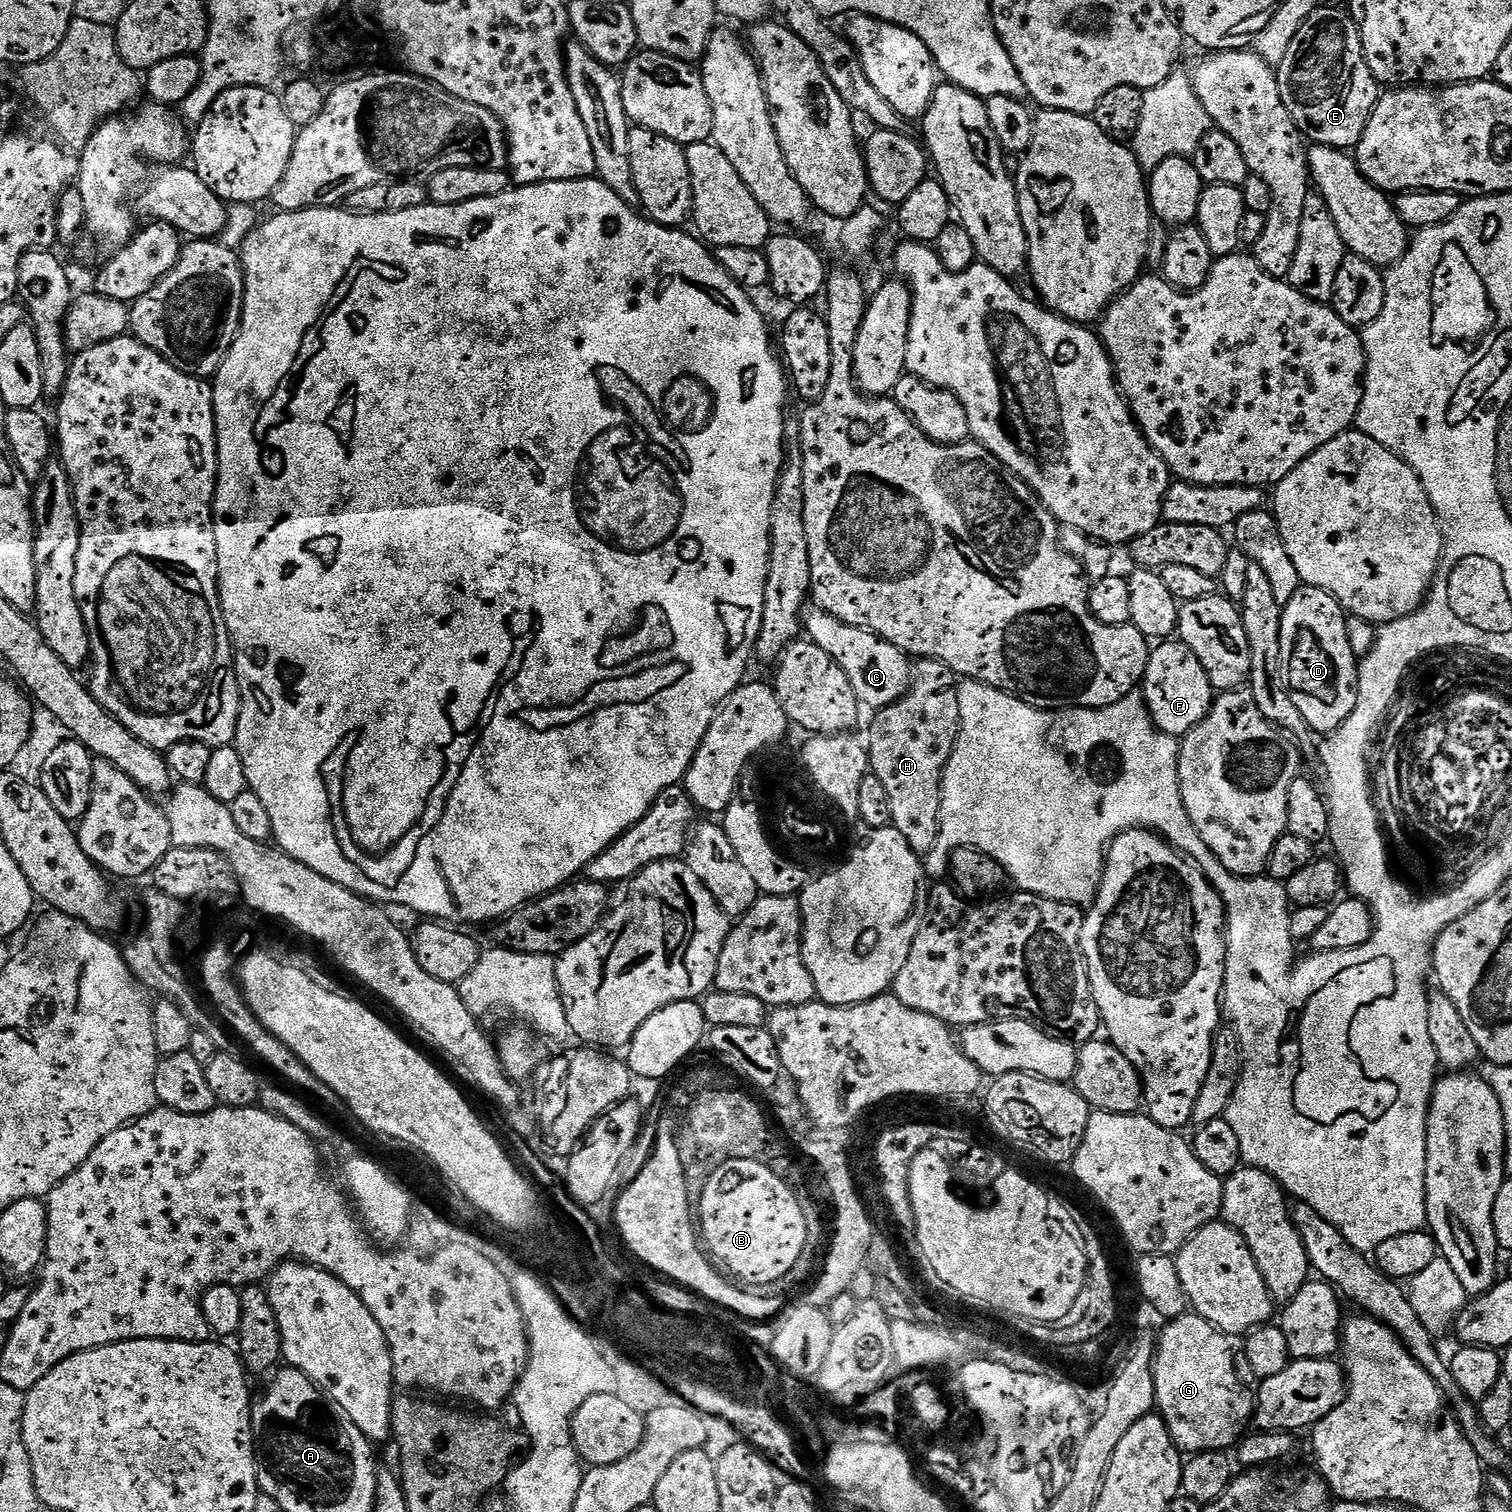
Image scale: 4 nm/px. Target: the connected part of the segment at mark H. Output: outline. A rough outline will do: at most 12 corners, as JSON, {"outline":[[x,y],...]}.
{"outline":[[915,661],[868,728],[891,827],[922,858],[960,733],[958,677]]}

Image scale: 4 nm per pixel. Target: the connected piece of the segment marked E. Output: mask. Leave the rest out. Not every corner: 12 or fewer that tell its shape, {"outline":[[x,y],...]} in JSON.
{"outline":[[1318,7],[1278,66],[1313,145],[1352,150],[1382,88],[1351,11]]}

